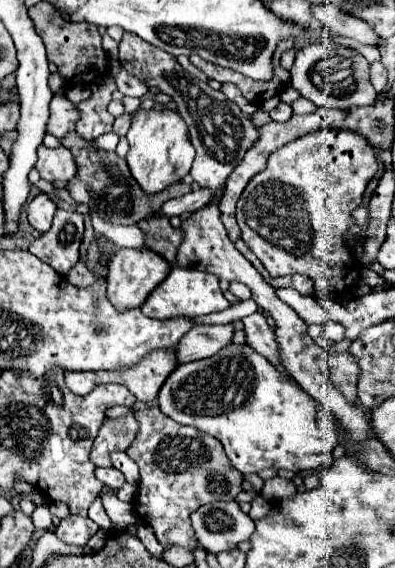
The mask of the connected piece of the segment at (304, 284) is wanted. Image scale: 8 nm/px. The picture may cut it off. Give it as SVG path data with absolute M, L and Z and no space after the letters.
M262 269L260 273L262 273L262 277L266 279L266 283L270 283L270 285L274 285L274 287L292 287L292 289L300 291L302 295L312 295L312 293L314 293L312 281L310 281L308 277L304 277L304 275L290 275L290 277L276 277L276 279L274 279L274 277L268 275L266 269Z

